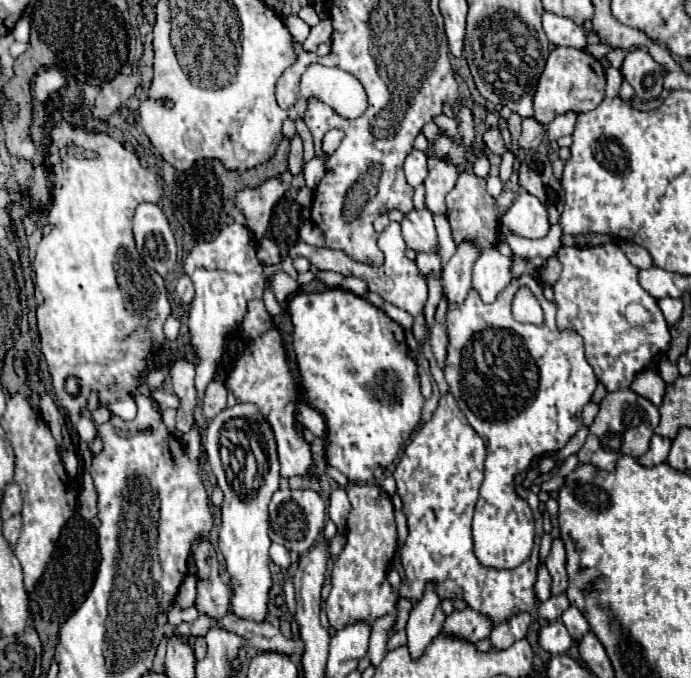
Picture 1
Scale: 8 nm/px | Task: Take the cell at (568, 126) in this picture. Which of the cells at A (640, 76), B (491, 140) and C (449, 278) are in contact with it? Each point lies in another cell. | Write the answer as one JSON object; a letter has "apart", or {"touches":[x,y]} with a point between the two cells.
{"A":"apart","B":"apart","C":"apart"}

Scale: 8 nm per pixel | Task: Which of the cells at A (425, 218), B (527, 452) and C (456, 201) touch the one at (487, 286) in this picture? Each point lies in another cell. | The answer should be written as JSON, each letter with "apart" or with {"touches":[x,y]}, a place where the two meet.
{"A":"apart","B":{"touches":[496,297]},"C":{"touches":[488,247]}}

